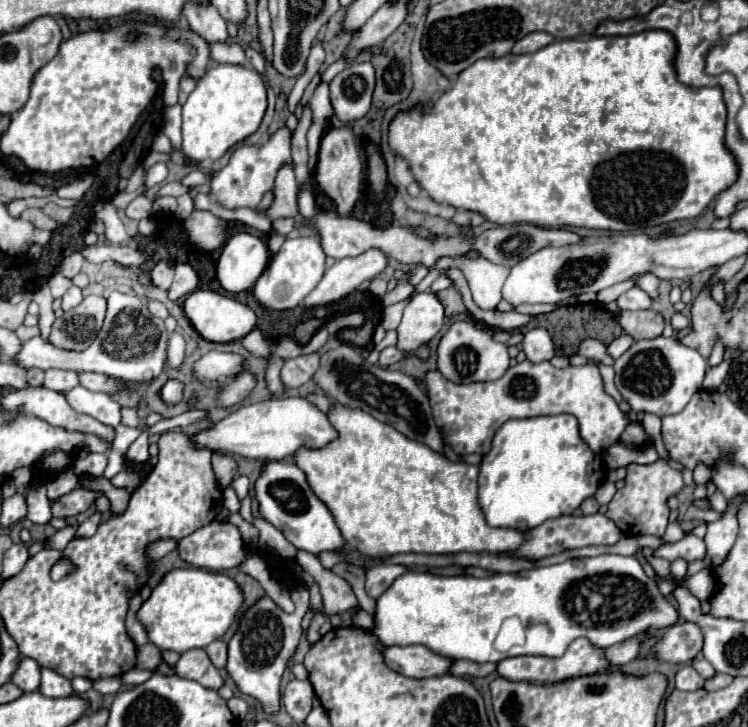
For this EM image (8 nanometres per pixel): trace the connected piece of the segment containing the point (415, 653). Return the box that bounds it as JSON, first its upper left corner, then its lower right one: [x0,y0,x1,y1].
[381,645,453,679]

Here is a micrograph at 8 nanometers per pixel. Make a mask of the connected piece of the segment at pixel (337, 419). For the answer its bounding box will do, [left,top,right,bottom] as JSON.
[295,403,525,559]

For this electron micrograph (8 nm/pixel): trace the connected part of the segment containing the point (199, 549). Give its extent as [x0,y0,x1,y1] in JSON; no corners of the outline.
[177,521,249,571]

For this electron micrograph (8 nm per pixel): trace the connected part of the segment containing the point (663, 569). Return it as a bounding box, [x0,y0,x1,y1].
[649,557,671,579]

